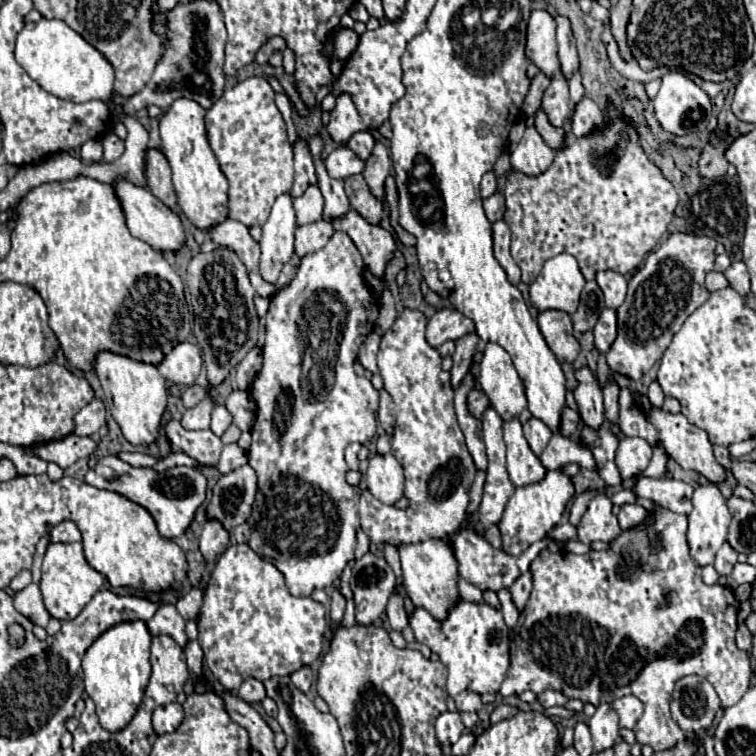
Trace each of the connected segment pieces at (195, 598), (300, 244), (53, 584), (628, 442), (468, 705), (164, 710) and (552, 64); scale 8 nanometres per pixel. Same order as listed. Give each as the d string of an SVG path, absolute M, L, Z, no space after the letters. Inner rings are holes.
M192 588L176 602L176 610L182 614L184 620L194 620L198 616L200 606L202 606L202 590L198 588Z
M322 220L306 224L306 226L300 226L296 230L296 242L294 242L296 256L302 258L308 252L316 252L316 250L324 248L332 234L334 234L332 226L328 222L322 222Z
M50 544L42 562L42 580L40 580L40 590L44 596L44 606L50 612L52 618L64 622L64 620L74 620L86 602L100 590L104 582L104 576L96 572L84 558L82 554L82 544Z
M620 438L616 466L620 468L622 478L632 478L646 470L652 458L652 446L644 438Z
M464 690L464 692L458 694L454 700L456 700L456 708L458 708L460 712L464 712L464 710L478 712L478 710L484 706L482 700L480 700L480 694L476 694L476 692L472 692L472 690Z
M178 702L166 704L166 706L158 706L152 714L152 728L156 734L166 734L166 732L174 732L180 722L184 718L184 710Z
M534 10L530 14L526 34L526 56L550 78L560 72L556 22L546 10Z

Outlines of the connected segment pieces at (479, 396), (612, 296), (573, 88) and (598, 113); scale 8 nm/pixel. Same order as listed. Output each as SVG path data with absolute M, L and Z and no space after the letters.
M476 390L476 392L470 392L468 406L470 406L470 414L474 414L476 418L480 418L484 414L484 410L490 406L490 400L484 394L484 390Z
M614 270L596 272L596 282L606 296L608 308L618 308L626 298L626 278Z
M576 70L570 78L570 100L572 100L572 106L584 96L584 90L582 90L582 82L580 82L580 72Z
M582 98L570 116L574 136L580 138L582 134L590 134L590 130L594 130L598 122L602 122L602 110L590 98Z

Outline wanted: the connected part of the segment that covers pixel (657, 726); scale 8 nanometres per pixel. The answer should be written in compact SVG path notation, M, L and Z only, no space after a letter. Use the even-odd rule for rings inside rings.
M660 508L660 514L652 514L652 518L654 518L654 526L652 528L644 528L642 526L642 528L626 530L614 542L610 542L610 548L604 550L604 552L590 550L588 554L578 556L578 554L572 554L572 552L566 552L566 550L560 550L560 552L542 550L536 556L536 560L530 564L530 570L532 570L532 576L534 576L532 594L530 594L530 600L528 600L526 608L520 612L520 618L518 618L514 630L512 630L512 640L510 640L510 670L506 674L506 680L502 682L500 694L502 696L512 696L512 694L522 694L524 690L532 690L534 694L540 694L544 690L560 690L566 698L578 698L578 700L590 702L594 706L598 706L598 702L612 702L612 700L616 700L620 696L626 696L626 692L634 694L644 704L644 714L638 720L638 724L634 726L636 740L640 744L650 744L656 752L660 752L660 750L666 750L666 748L674 746L674 742L680 742L684 738L682 728L670 716L670 694L674 690L676 680L680 680L686 674L698 674L698 676L706 678L708 682L712 682L716 694L720 696L722 708L728 708L728 706L734 706L744 696L744 692L748 690L752 668L750 668L750 656L748 656L748 652L740 650L736 646L736 640L734 640L736 630L738 630L738 620L736 620L738 602L736 602L732 590L724 588L724 586L718 586L718 584L716 586L704 584L702 582L702 574L700 574L702 568L690 556L688 540L686 540L688 516L674 514L674 512L666 510L666 508ZM654 534L662 536L662 546L664 546L664 550L658 552L658 554L650 554L648 552L650 540L652 540Z

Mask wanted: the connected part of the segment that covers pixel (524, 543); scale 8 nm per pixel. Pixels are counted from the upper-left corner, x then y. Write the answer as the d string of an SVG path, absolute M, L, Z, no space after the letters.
M562 468L548 470L546 476L536 484L516 488L516 492L508 500L508 506L506 506L506 510L498 522L498 526L502 530L502 550L506 554L518 556L530 544L546 538L550 534L550 530L560 522L560 518L566 510L566 504L572 498L574 498L574 482L570 476L566 476L562 472Z

